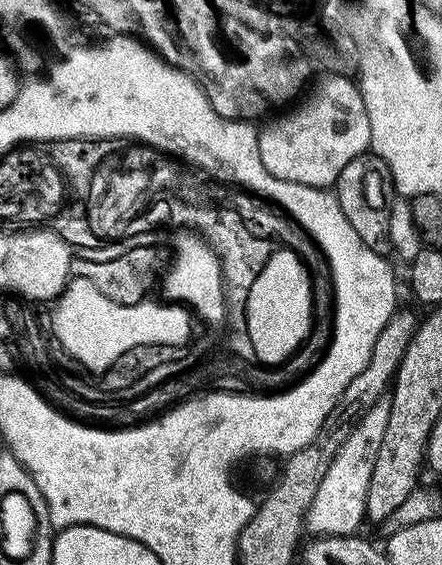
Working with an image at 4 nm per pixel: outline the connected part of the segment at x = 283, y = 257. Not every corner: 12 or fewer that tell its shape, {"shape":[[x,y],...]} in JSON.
{"shape":[[300,253],[252,289],[247,325],[262,360],[304,334],[314,291]]}

